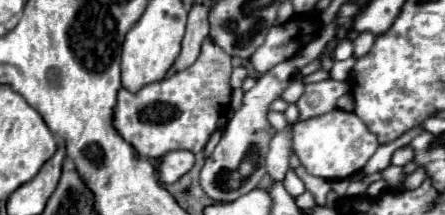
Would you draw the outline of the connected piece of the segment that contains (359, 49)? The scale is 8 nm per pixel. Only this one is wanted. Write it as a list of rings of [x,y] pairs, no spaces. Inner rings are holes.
[[[361,32],[359,38],[353,42],[353,46],[355,46],[355,50],[353,50],[353,58],[363,58],[363,56],[371,50],[373,42],[375,42],[375,36],[373,36],[371,32]]]

